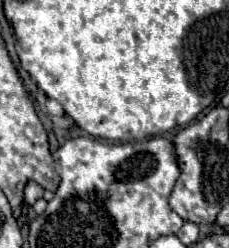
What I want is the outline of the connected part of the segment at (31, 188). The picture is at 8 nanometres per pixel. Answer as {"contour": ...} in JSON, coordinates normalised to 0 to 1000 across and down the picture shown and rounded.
{"contour":[[[131,726],[131,734],[114,742],[114,758],[105,758],[105,815],[114,815],[122,831],[140,831],[183,782],[192,782],[192,758],[183,758],[166,734]]]}

